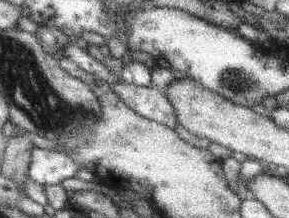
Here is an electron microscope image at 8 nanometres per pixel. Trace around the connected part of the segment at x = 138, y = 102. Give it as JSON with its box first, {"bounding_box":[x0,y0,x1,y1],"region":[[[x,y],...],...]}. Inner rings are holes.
{"bounding_box":[112,82,181,128],"region":[[[129,82],[112,83],[117,95],[125,100],[139,114],[152,118],[155,122],[167,123],[177,128],[181,125],[178,112],[165,90],[157,87],[138,86]]]}

